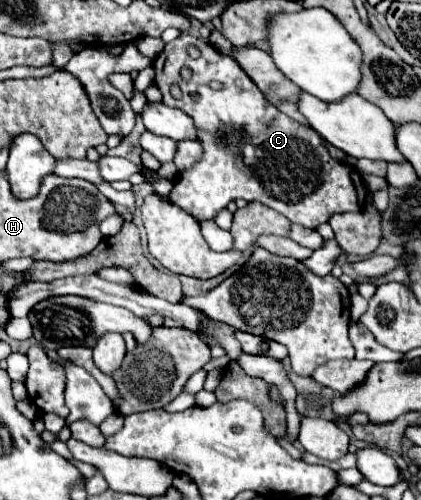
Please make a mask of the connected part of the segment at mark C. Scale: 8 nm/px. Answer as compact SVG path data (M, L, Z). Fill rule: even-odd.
M180 33L154 59L154 69L154 83L160 87L164 103L192 117L204 151L200 161L174 179L174 189L168 195L174 205L204 221L214 219L230 201L258 201L308 229L326 223L334 213L364 209L366 187L357 169L330 157L328 147L314 129L270 105L254 81L238 69L238 63L220 55L208 41ZM188 45L196 45L202 55L190 59L186 55ZM184 67L192 71L190 81L180 79ZM172 83L182 89L180 99L170 95Z

